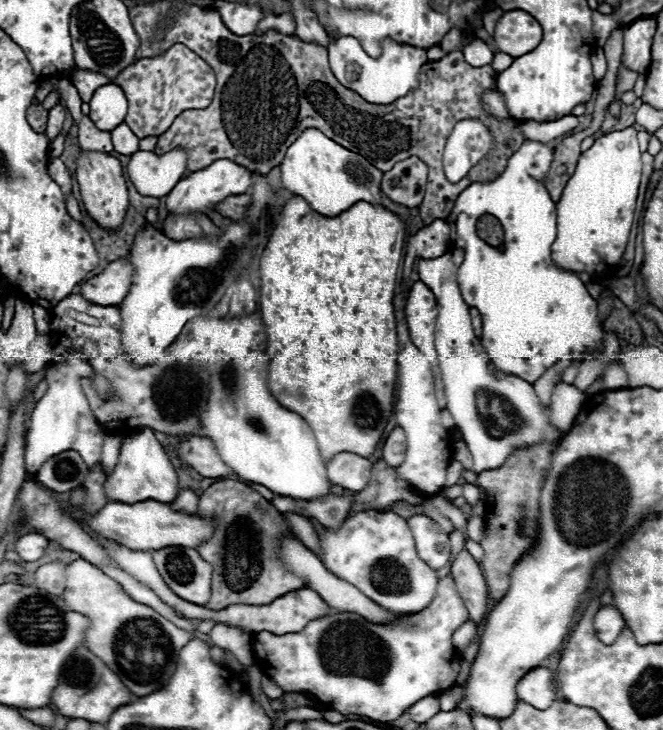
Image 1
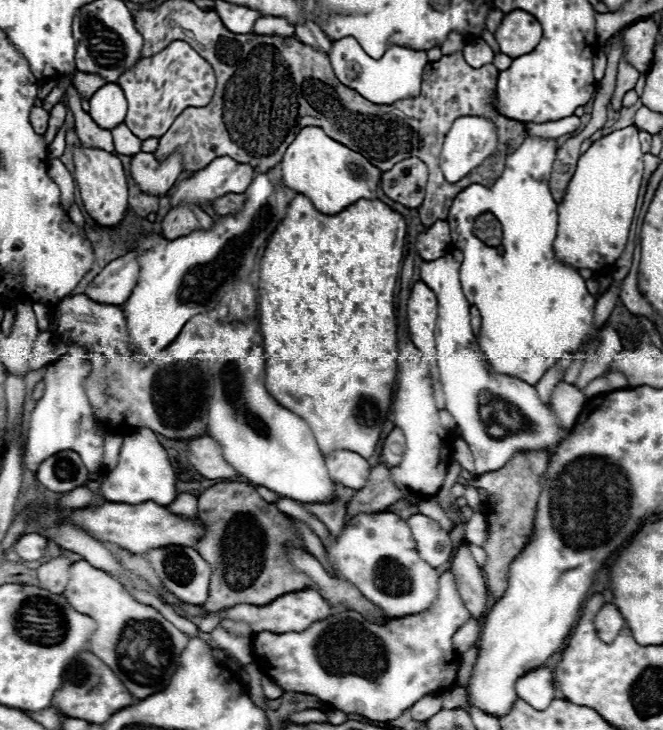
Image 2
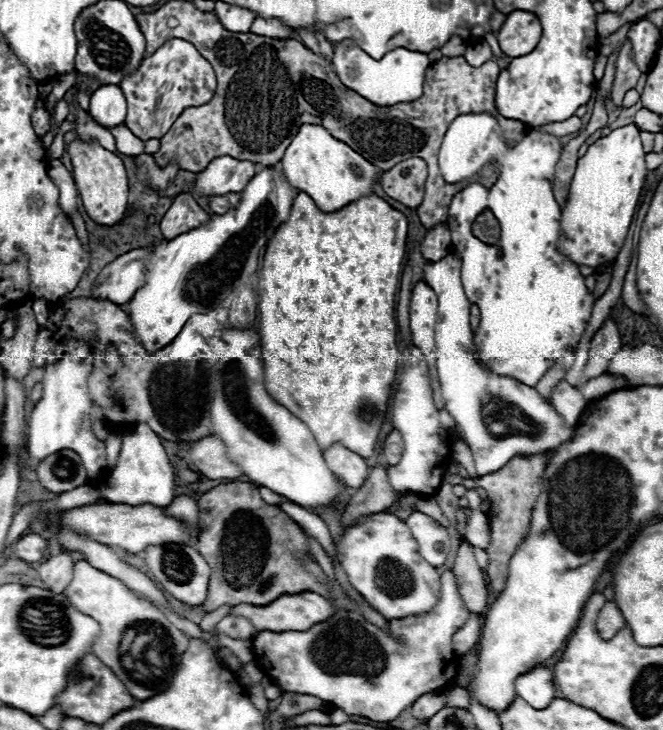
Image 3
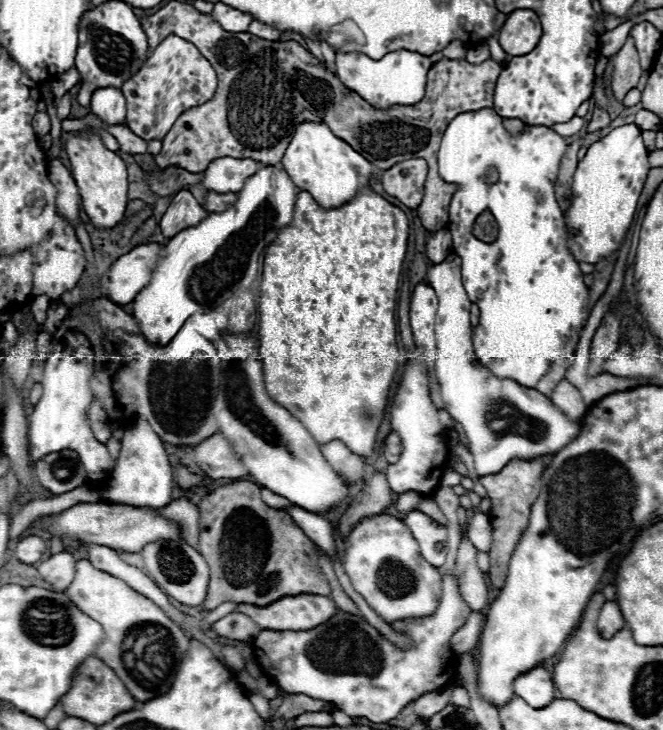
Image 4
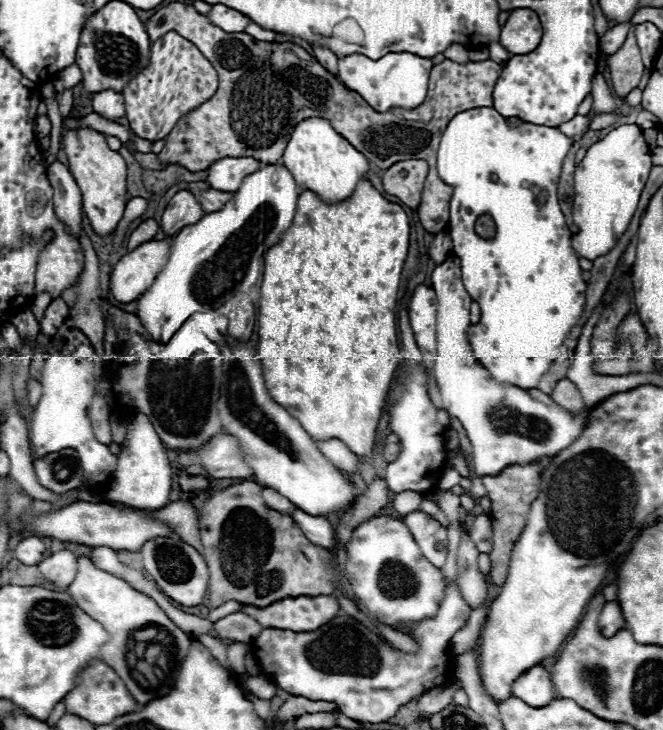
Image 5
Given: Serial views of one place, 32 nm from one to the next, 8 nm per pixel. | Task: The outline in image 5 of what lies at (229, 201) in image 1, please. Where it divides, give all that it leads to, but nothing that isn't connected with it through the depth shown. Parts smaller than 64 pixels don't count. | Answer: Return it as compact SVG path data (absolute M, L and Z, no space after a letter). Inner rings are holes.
M214 188L202 190L198 196L198 204L202 206L204 212L216 212L224 206L224 202L228 202L228 198L232 198L230 192L218 192Z

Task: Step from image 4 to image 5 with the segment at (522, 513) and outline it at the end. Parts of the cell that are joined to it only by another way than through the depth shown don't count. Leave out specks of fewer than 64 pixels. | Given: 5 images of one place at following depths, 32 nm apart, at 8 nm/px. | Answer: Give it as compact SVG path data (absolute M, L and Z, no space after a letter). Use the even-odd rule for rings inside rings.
M528 464L528 466L508 466L504 468L498 476L486 476L482 478L486 490L488 490L488 498L492 500L492 520L496 524L492 524L494 528L494 546L490 552L490 560L492 560L492 572L490 572L490 580L496 586L502 586L508 574L508 560L510 560L510 552L514 548L514 542L518 540L518 536L522 534L524 526L526 526L526 514L530 504L536 500L538 496L538 486L540 486L540 464Z

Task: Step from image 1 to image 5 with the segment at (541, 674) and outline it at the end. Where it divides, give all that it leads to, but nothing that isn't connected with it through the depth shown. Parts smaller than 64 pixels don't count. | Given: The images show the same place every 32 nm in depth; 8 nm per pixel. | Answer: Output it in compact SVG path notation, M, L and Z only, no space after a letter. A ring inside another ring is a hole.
M536 664L534 668L528 668L514 684L512 684L512 696L524 700L528 706L546 706L554 700L554 688L550 682L550 674Z

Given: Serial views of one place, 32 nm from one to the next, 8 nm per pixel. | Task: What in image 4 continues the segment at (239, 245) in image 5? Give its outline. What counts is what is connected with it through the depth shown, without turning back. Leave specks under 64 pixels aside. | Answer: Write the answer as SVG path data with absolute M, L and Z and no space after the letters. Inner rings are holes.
M266 166L244 182L236 202L228 204L224 212L208 214L198 226L170 238L152 282L134 298L132 314L146 342L152 346L168 344L192 314L210 312L230 296L248 290L258 276L260 254L290 224L298 192L300 188L294 186L284 168Z

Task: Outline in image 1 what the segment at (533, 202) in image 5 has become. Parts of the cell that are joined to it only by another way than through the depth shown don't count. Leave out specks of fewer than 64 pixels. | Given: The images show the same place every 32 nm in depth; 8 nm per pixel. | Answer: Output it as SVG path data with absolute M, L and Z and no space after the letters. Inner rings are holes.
M466 118L456 122L446 140L442 156L446 178L452 182L462 180L472 170L472 166L476 166L492 148L494 136L482 120ZM526 140L526 142L508 158L506 170L500 174L500 178L496 178L496 186L480 186L480 184L478 184L478 186L476 186L476 184L474 184L474 186L468 186L468 188L456 198L454 208L452 208L450 216L446 218L446 222L450 224L450 230L452 230L450 236L452 236L454 246L458 246L458 248L464 250L464 262L460 264L460 268L458 268L458 272L456 272L458 284L460 284L460 290L462 290L462 296L464 296L464 300L466 300L470 306L478 308L480 314L482 314L482 336L480 336L480 346L482 346L482 350L486 352L486 356L490 358L490 362L494 364L496 370L506 372L506 374L514 374L514 376L518 376L518 378L522 378L522 380L526 380L526 382L530 382L530 384L534 384L556 360L568 358L570 362L576 362L578 358L582 358L582 356L586 356L586 354L590 354L592 350L598 350L598 348L602 346L602 326L600 326L598 320L596 320L596 300L588 294L584 282L580 280L580 276L578 276L576 272L558 268L558 266L554 264L554 260L552 260L552 250L550 250L550 246L552 246L552 242L554 242L554 238L556 238L556 204L552 202L552 198L550 198L550 194L548 194L548 190L546 190L546 184L544 184L546 174L548 174L550 164L552 164L552 158L554 158L554 144L552 144L552 142L546 142L546 144L544 144L544 142L536 142L536 140ZM484 214L492 214L492 216L496 216L496 218L502 222L502 228L504 228L504 242L502 242L498 248L488 246L484 240L480 240L480 238L476 236L476 222L478 222L478 218L484 216Z

